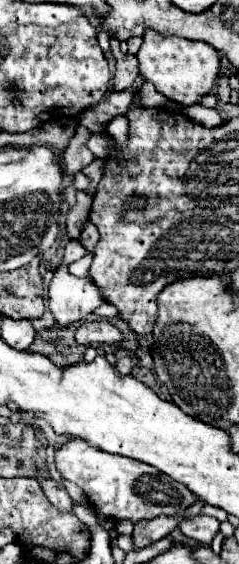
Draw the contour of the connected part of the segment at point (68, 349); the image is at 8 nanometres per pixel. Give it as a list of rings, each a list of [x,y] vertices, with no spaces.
[[[83,320],[75,322],[64,328],[64,332],[56,332],[56,324],[52,328],[44,328],[44,332],[36,332],[34,342],[30,344],[28,352],[48,356],[60,368],[68,368],[72,364],[82,362],[86,346],[80,346],[74,340],[72,329],[77,329],[84,323],[85,321]]]

